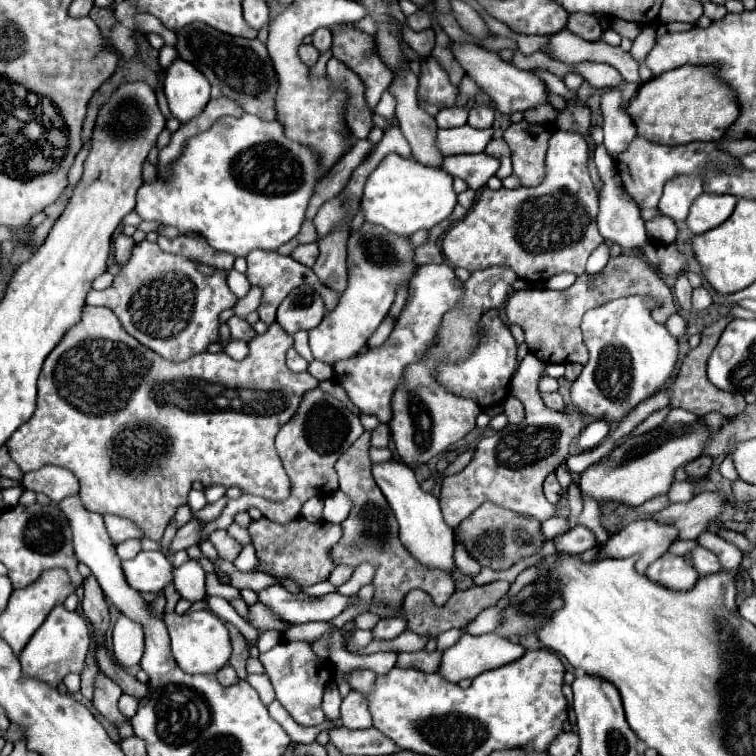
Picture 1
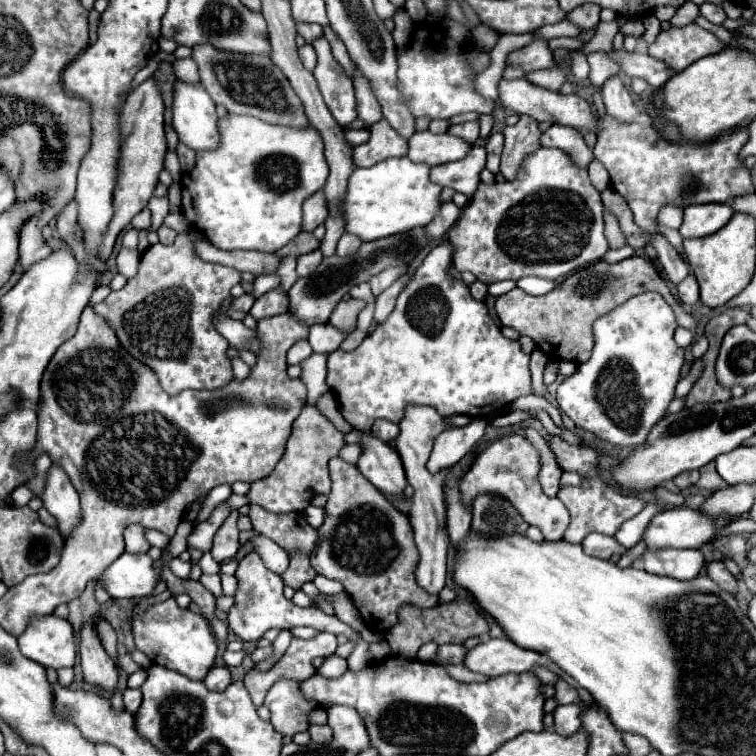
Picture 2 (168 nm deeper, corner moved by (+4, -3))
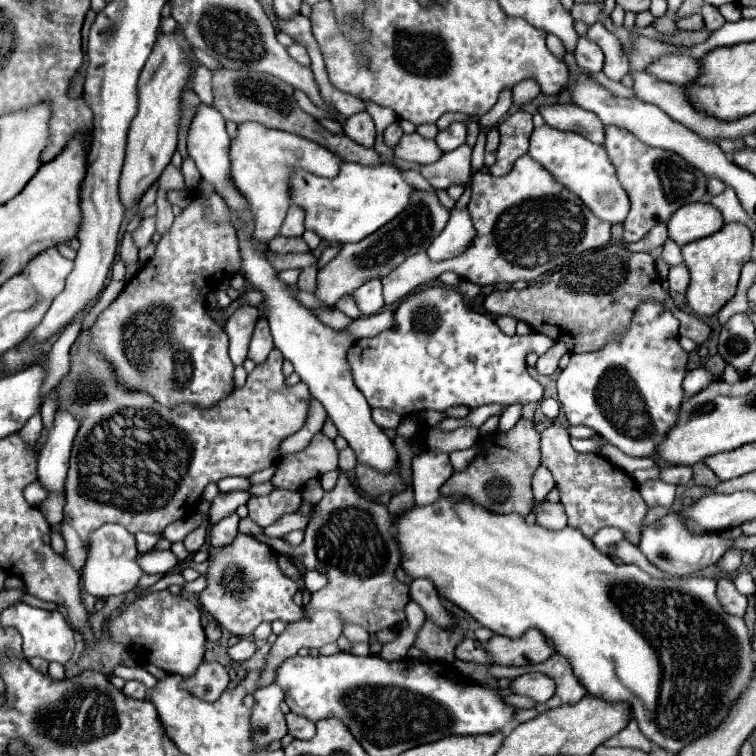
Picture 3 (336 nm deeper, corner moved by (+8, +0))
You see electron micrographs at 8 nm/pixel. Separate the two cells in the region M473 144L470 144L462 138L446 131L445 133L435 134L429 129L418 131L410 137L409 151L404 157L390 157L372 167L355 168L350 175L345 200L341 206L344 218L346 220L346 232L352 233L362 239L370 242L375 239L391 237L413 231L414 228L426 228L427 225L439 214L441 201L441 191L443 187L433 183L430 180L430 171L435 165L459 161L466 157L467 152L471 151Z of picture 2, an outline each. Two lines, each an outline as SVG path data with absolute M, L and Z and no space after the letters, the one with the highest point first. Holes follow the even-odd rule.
M429 129L418 131L410 137L409 157L413 163L426 163L430 168L442 163L459 161L471 151L473 144L446 131L435 134Z
M390 157L372 167L355 168L350 175L345 200L341 206L346 220L346 232L352 233L370 242L375 239L391 237L413 231L414 228L426 228L427 225L439 214L441 201L441 191L443 187L430 180L431 168L426 163L413 163L407 157Z

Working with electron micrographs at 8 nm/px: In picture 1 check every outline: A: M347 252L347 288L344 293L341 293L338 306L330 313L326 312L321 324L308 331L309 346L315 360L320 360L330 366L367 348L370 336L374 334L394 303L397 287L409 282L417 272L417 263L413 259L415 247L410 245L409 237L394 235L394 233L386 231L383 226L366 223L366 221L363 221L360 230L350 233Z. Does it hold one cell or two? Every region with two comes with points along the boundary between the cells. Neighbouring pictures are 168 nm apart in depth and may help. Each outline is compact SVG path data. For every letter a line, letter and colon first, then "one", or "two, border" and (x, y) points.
A: one

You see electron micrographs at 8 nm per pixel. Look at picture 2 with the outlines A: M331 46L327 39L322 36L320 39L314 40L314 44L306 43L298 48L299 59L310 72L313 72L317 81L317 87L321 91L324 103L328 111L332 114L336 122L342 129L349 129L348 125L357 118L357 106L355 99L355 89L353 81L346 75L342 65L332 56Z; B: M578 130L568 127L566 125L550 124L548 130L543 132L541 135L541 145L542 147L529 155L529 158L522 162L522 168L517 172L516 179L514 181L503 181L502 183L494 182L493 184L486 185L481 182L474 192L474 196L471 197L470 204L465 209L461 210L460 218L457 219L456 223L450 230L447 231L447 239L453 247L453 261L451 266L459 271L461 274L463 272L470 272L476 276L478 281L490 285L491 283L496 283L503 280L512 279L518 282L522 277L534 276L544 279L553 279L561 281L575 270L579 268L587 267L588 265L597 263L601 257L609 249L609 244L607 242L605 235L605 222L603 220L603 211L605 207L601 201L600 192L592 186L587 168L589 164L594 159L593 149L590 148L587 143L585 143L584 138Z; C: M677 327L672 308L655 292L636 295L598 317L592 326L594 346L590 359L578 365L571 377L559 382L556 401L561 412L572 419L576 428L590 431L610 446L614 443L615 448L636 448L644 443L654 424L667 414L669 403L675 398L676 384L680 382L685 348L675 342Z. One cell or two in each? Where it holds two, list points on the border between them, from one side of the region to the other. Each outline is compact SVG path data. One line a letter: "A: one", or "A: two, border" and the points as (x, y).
A: two, border (312, 44), (311, 46), (316, 56), (313, 72)
B: two, border (542, 147), (555, 146), (558, 149), (562, 149), (576, 165), (586, 169)
C: one

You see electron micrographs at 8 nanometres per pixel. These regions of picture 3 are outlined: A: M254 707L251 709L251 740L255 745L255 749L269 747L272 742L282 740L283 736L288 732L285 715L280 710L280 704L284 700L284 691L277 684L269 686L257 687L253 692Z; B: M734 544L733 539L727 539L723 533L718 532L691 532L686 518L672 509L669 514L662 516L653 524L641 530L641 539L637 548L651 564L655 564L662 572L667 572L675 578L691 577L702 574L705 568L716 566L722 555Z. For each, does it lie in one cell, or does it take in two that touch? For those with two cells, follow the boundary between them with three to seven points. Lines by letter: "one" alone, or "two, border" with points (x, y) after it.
A: one
B: one

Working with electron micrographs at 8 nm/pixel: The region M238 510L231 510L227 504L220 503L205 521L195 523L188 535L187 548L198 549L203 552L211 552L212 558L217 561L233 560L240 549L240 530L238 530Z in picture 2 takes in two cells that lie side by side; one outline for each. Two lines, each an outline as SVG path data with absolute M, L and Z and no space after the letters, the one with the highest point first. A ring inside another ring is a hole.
M225 502L220 503L212 511L208 519L195 523L187 537L188 550L198 549L203 552L211 552L214 535L218 532L218 528L222 526L224 520L228 518L230 512L231 509L229 509Z
M231 510L218 532L214 535L211 550L212 558L217 561L233 560L240 549L240 530L238 530L238 510Z

